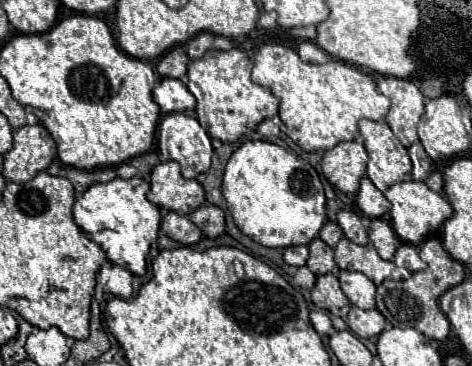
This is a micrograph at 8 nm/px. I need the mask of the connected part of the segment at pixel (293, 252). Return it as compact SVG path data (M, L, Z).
M288 246L284 250L284 260L292 266L304 266L308 260L308 246Z

